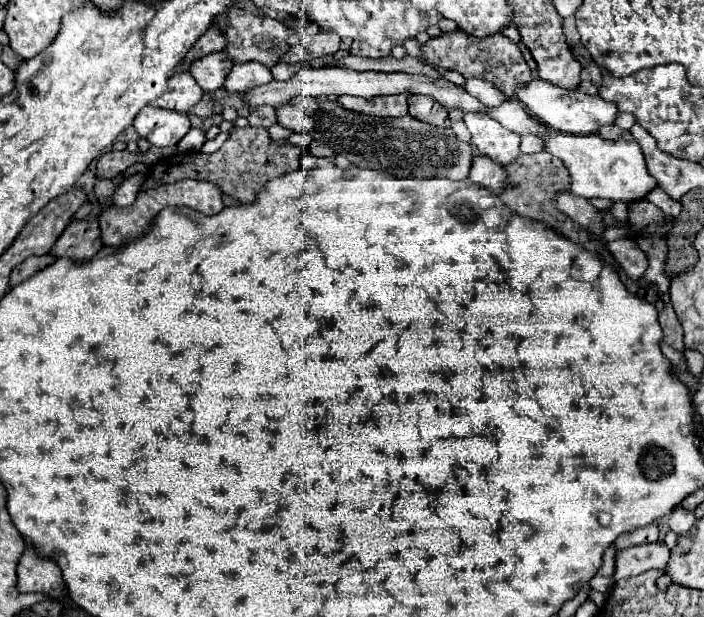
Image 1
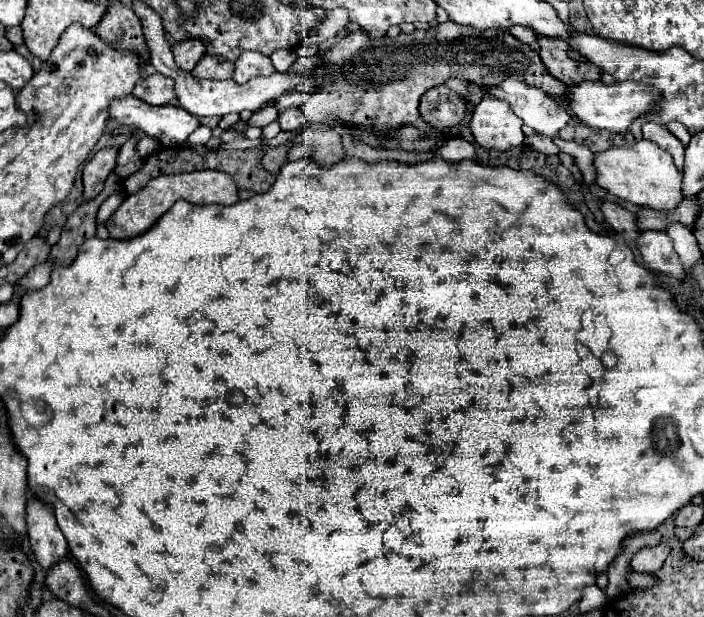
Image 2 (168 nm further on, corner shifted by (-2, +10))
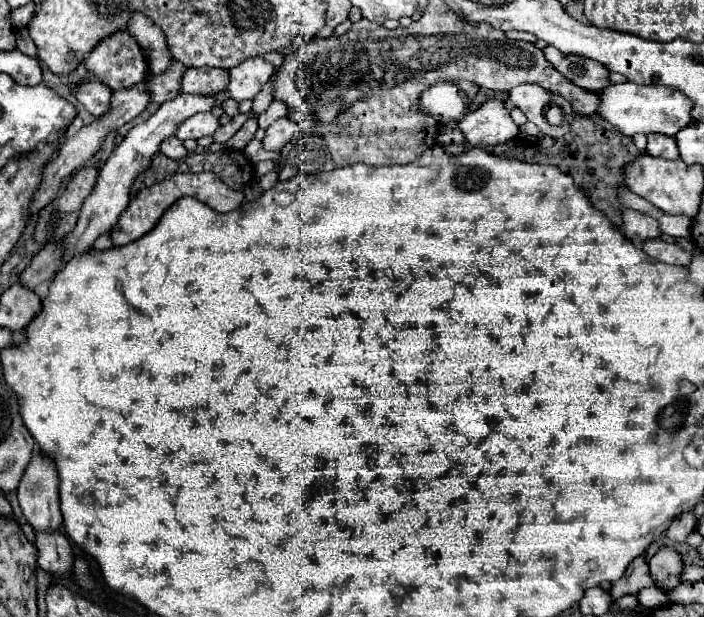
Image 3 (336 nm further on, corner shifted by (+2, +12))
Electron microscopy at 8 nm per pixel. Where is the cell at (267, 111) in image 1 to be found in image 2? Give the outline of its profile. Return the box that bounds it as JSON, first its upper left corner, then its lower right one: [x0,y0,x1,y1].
[248,106,278,128]

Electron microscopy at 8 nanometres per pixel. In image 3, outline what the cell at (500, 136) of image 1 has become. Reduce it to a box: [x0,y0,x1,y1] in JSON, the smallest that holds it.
[458,100,518,146]

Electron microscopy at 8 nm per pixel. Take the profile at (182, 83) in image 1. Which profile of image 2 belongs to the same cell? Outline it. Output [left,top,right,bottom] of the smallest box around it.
[132,72,176,106]

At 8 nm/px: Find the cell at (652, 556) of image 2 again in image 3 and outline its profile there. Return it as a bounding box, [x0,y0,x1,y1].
[650,546,682,588]

